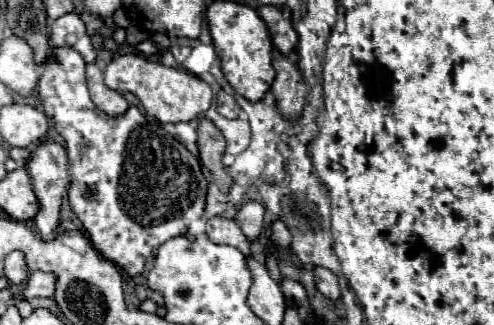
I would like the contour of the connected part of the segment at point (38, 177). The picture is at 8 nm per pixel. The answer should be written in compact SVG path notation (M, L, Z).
M44 142L42 146L36 148L36 154L26 164L26 170L32 176L34 192L36 192L38 200L40 200L40 212L34 218L36 228L38 228L38 236L42 236L42 240L54 240L54 236L58 234L56 228L60 224L60 204L62 204L62 198L64 198L64 194L66 194L66 190L70 186L66 150L58 142Z

